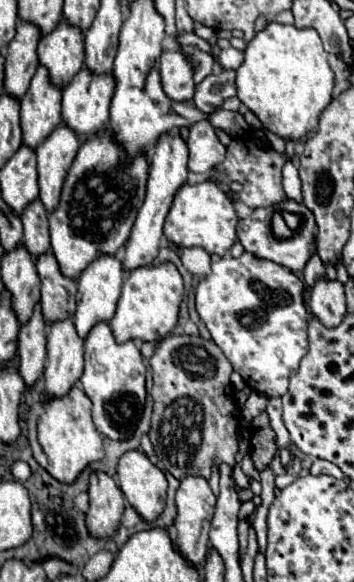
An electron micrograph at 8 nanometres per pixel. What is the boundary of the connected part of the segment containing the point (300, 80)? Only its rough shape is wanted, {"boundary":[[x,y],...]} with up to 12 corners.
{"boundary":[[269,21],[237,97],[307,141],[335,85],[319,33]]}

